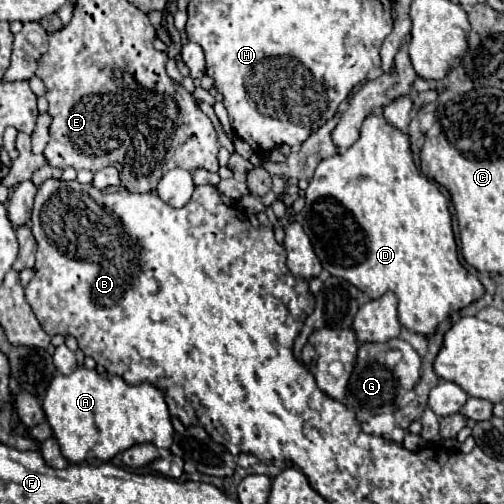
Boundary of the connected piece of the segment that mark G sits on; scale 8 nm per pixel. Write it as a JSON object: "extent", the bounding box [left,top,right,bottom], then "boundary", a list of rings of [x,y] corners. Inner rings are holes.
{"extent":[347,339,421,413],"boundary":[[[391,339],[387,343],[359,343],[355,367],[351,373],[351,387],[347,385],[347,405],[361,409],[365,413],[375,413],[379,407],[393,407],[403,397],[405,391],[411,391],[421,375],[421,357],[419,353],[403,339]],[[389,349],[399,349],[403,359],[395,367],[385,365],[385,353]]]}

